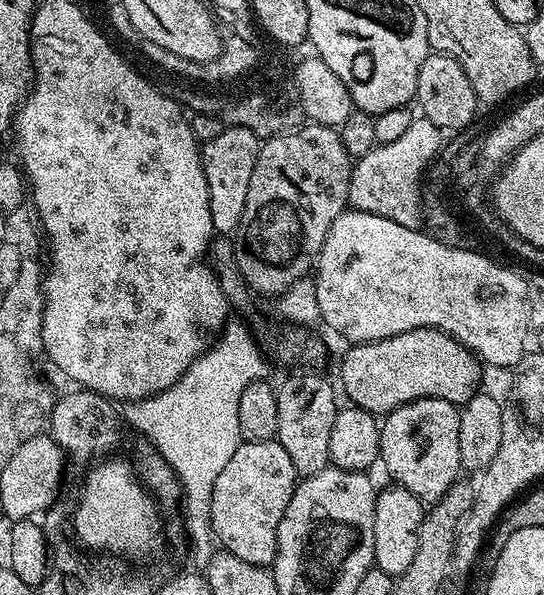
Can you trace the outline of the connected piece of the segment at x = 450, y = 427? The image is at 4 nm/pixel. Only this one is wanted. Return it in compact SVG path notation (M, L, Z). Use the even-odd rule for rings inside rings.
M415 400L409 404L402 405L401 408L395 408L394 411L387 413L383 417L380 424L380 458L379 463L384 464L384 468L393 476L395 483L401 488L410 490L410 494L414 494L421 502L435 502L440 500L446 494L446 490L450 490L450 486L456 483L458 477L461 475L462 469L460 467L460 459L458 458L458 422L460 421L460 414L457 405L446 402L445 400Z

